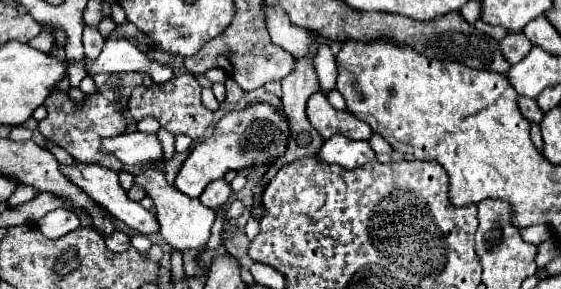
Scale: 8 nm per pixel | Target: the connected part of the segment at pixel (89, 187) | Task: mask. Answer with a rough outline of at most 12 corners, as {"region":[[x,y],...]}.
{"region":[[92,163],[60,167],[116,219],[142,235],[158,221],[132,201],[118,173]]}

